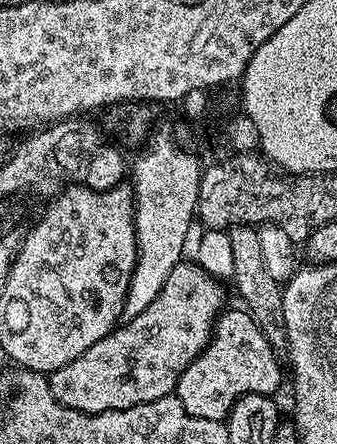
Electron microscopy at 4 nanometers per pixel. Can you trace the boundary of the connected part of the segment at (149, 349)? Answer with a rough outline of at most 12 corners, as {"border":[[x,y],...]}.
{"border":[[183,262],[49,373],[54,401],[124,410],[171,395],[210,345],[223,281]]}

